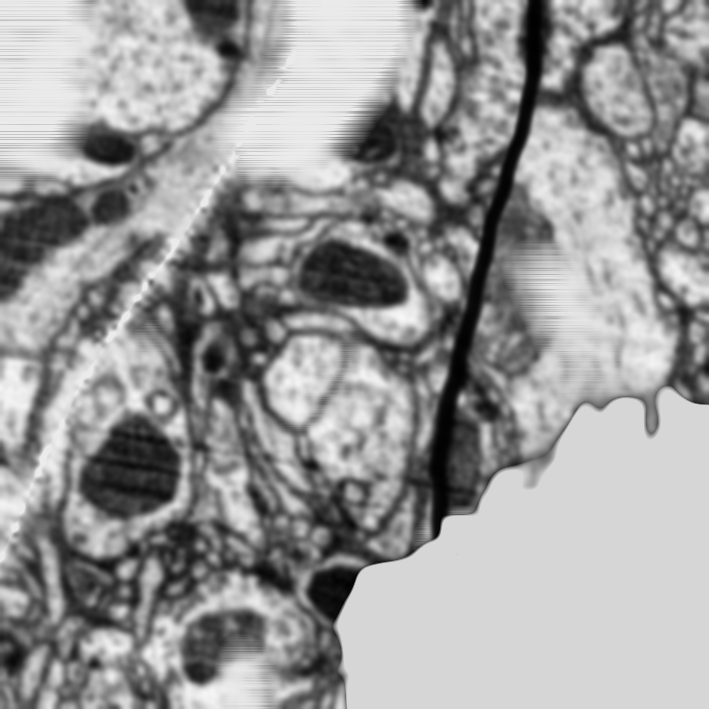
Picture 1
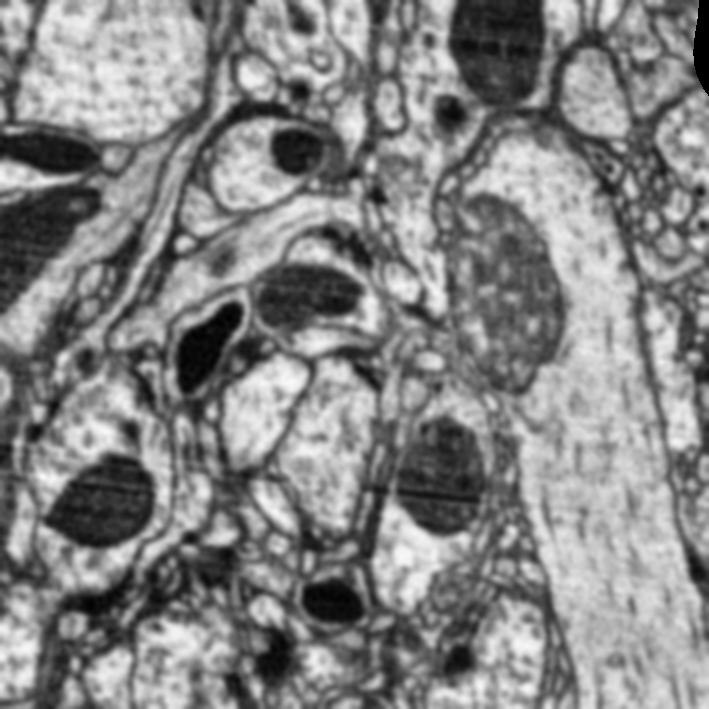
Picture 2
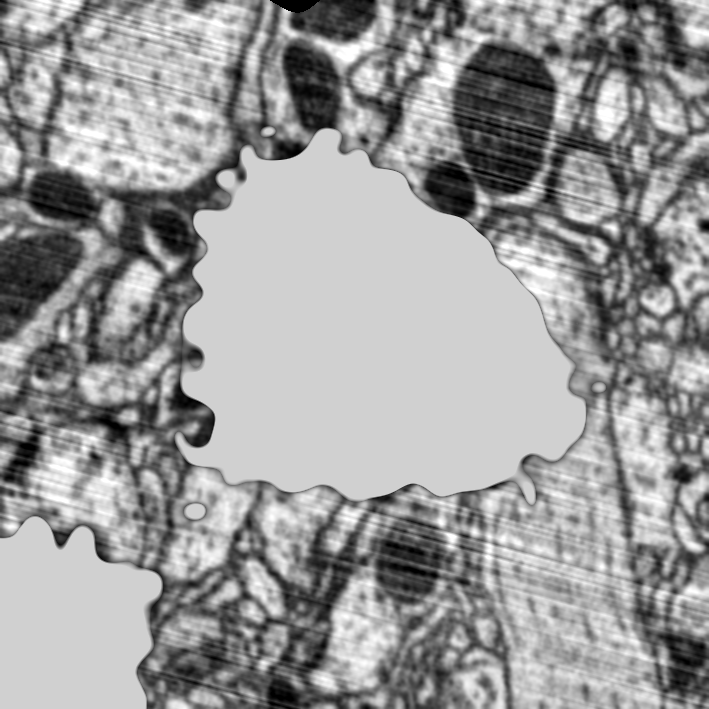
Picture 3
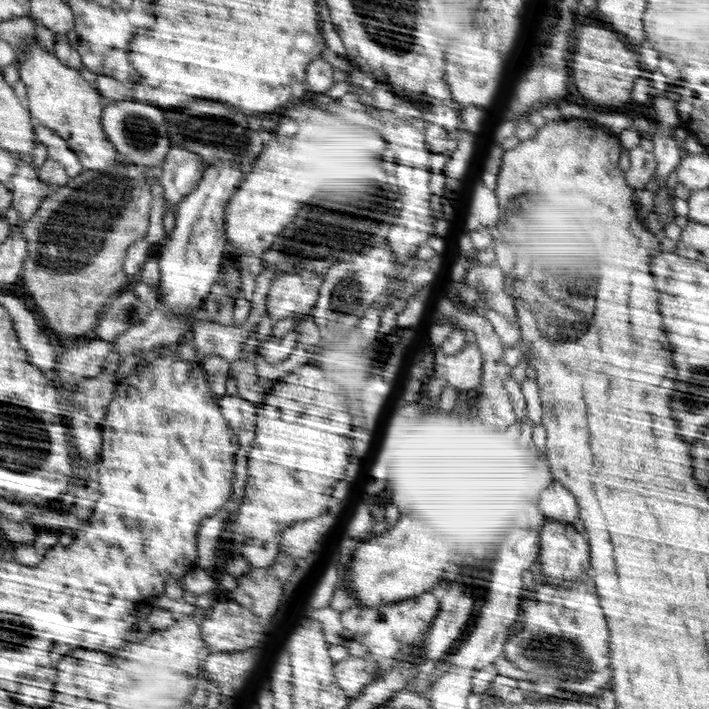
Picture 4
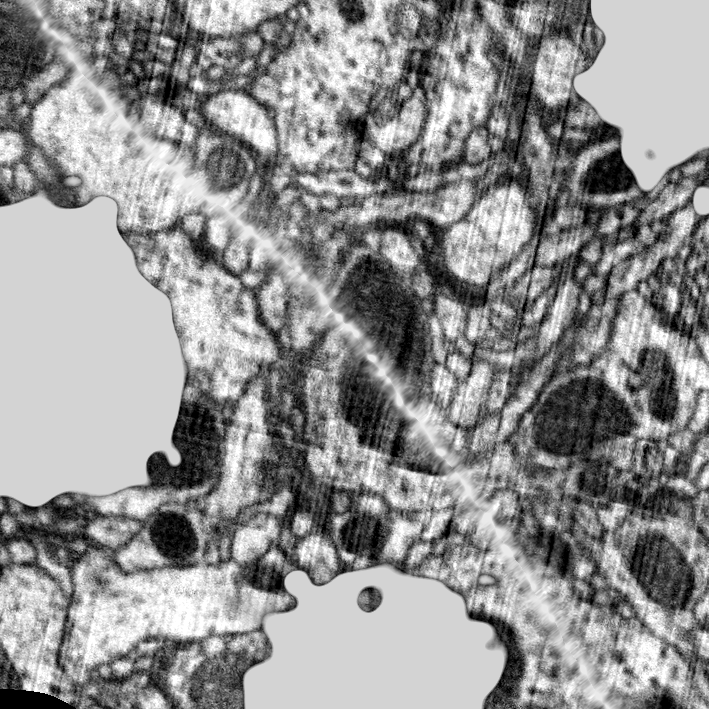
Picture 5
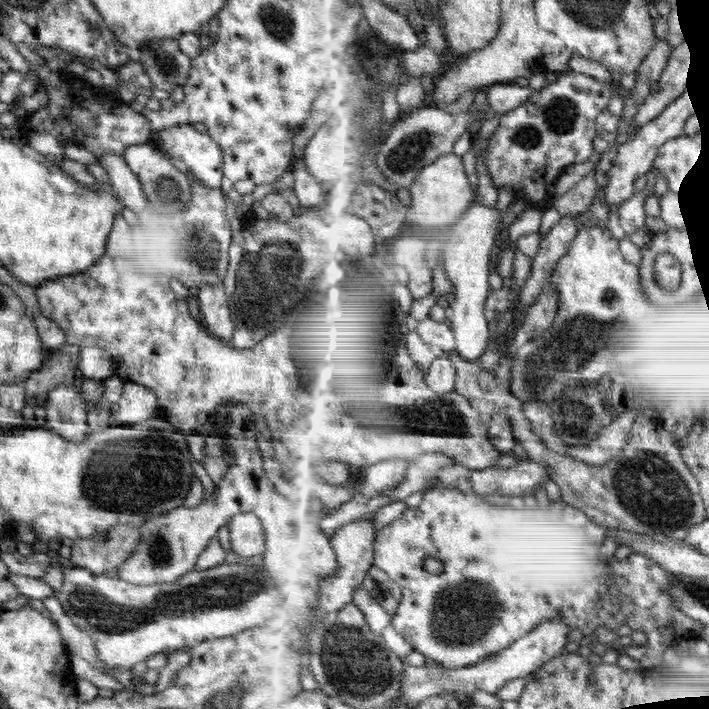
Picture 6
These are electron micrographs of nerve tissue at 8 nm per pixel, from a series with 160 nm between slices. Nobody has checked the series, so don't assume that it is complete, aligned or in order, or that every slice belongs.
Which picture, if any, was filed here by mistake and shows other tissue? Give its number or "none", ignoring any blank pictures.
none

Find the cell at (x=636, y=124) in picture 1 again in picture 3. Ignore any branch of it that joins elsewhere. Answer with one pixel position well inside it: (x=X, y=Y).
(x=588, y=191)

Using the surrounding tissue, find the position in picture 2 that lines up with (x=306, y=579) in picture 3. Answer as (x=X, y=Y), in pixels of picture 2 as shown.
(x=337, y=514)

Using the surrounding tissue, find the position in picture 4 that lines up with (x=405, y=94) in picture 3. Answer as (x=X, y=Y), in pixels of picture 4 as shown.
(x=484, y=8)

